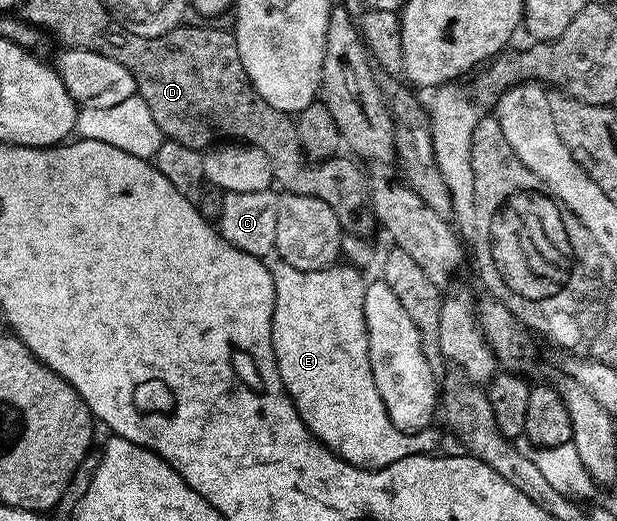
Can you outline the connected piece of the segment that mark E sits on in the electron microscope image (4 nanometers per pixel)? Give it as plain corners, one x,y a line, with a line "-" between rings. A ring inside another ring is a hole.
278,259
275,262
272,265
274,314
270,338
280,379
310,434
343,461
361,469
383,469
396,463
396,459
408,459
408,455
433,454
438,445
437,428
421,429
418,433
400,432
392,419
388,419
380,391
376,391
376,379
372,379
372,363
368,355
368,327
364,319
367,278
362,278
358,274
361,272
350,263
335,263
320,271
300,271
287,261

